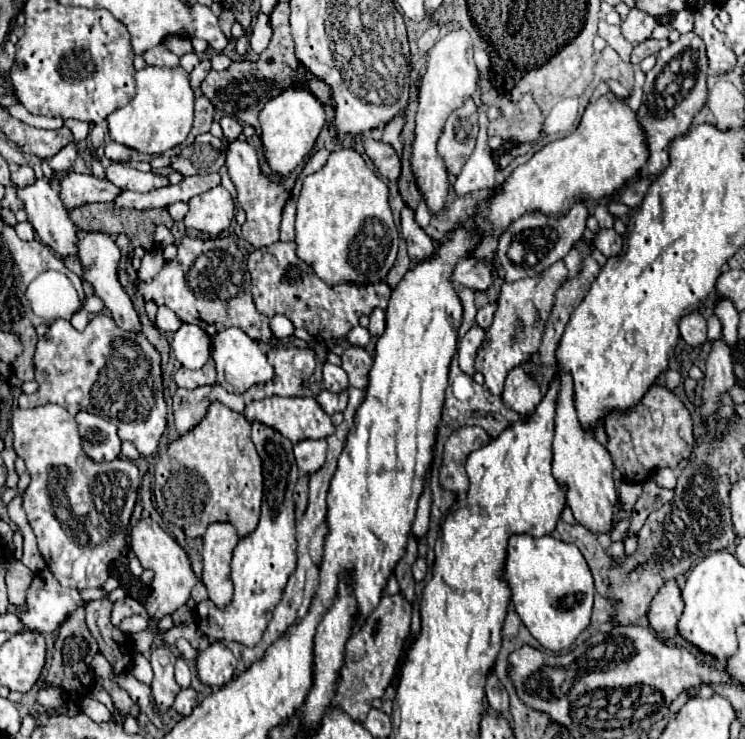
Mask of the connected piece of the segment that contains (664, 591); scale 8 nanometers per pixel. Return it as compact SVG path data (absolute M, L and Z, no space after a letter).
M668 581L652 599L648 611L648 623L656 633L660 633L666 641L670 641L676 635L676 623L682 615L682 609L684 605L682 605L678 583Z

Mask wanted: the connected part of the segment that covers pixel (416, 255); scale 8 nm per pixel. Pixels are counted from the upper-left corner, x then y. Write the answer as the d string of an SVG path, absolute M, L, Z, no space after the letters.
M404 205L402 207L402 235L408 243L408 255L414 261L422 261L434 253L434 241L426 235L426 231L414 221L414 211Z

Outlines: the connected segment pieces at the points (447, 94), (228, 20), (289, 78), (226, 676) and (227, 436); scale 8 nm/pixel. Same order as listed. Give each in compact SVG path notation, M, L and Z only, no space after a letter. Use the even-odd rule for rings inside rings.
M454 29L448 31L444 37L438 39L438 43L430 49L428 61L426 61L426 73L420 83L420 95L418 95L418 113L416 113L416 137L412 143L412 169L418 181L418 187L426 199L426 205L432 213L438 213L446 205L448 195L448 177L444 161L438 157L436 143L438 133L442 133L442 125L446 117L466 101L466 97L474 95L478 83L478 69L472 57L472 37L466 29Z
M224 9L222 15L218 17L218 21L220 21L220 29L222 29L222 33L224 33L228 39L232 39L232 35L230 35L230 27L232 27L232 23L236 21L234 13L232 13L230 9Z
M276 3L274 11L270 13L270 27L272 27L272 39L270 45L260 53L258 61L232 61L228 69L224 71L210 71L206 75L206 79L202 81L202 95L208 97L212 101L212 105L220 111L224 111L230 117L236 117L242 123L254 125L258 127L258 115L262 111L262 107L276 95L280 95L284 89L294 87L294 85L302 85L306 87L320 103L330 103L332 101L332 93L330 93L330 85L326 85L320 77L312 75L310 71L302 71L300 61L294 55L294 43L290 37L290 5L288 3Z
M216 641L198 655L196 667L198 667L198 677L202 683L210 687L222 687L226 681L234 677L236 657L226 645Z
M212 401L206 409L204 419L186 435L170 443L168 451L158 459L154 471L152 493L156 497L156 507L164 521L178 525L186 537L202 537L210 523L228 521L236 527L240 537L252 533L260 519L260 499L262 499L262 461L254 443L250 441L250 423L242 413L232 411L220 401Z

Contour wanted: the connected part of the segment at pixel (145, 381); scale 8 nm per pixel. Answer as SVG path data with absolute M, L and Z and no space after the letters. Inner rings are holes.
M106 313L94 315L84 331L76 331L66 319L56 319L46 335L38 339L34 367L38 391L32 395L22 393L20 407L32 409L58 403L72 415L86 409L114 421L120 439L132 441L144 457L150 457L158 449L158 441L166 429L166 403L162 397L160 355L144 333L120 329ZM130 353L140 353L140 363L130 359Z

